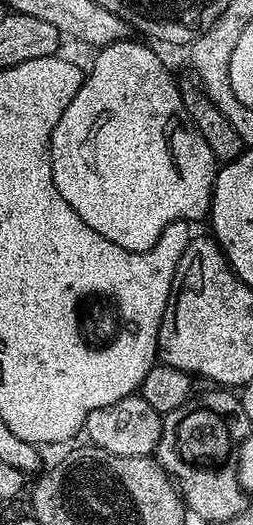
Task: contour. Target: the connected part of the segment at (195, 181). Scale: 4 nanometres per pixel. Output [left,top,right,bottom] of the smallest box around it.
[49,37,219,251]

